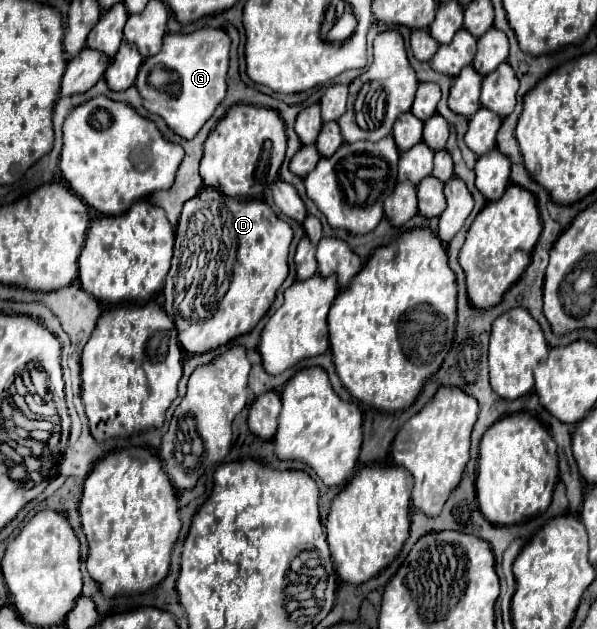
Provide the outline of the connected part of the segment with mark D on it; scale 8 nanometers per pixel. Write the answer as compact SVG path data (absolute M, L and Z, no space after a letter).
M204 187L196 197L184 203L176 227L172 267L164 287L164 311L174 319L178 341L188 353L206 353L226 345L230 339L248 333L264 317L274 301L278 287L288 275L286 261L290 243L290 225L280 221L272 207L262 199L232 199L212 187Z

